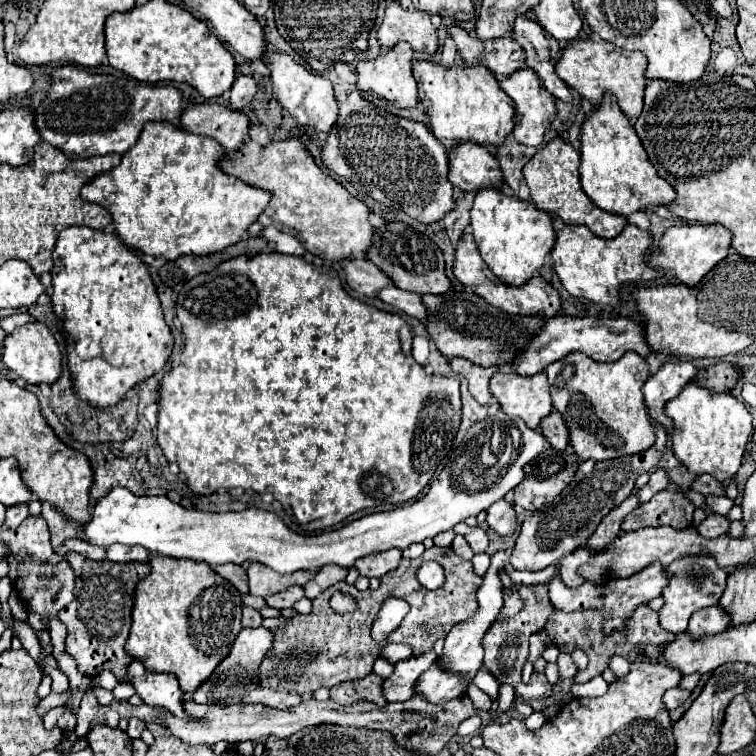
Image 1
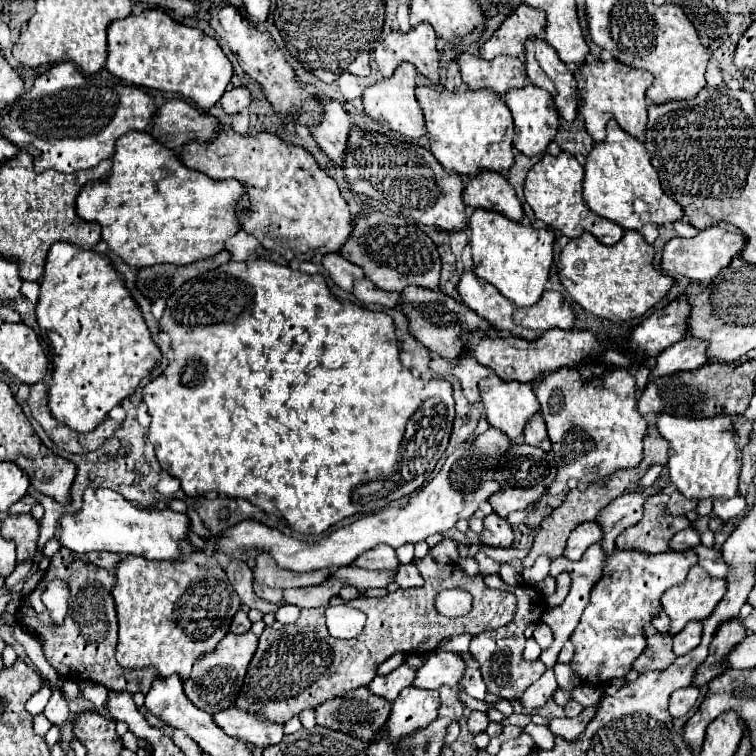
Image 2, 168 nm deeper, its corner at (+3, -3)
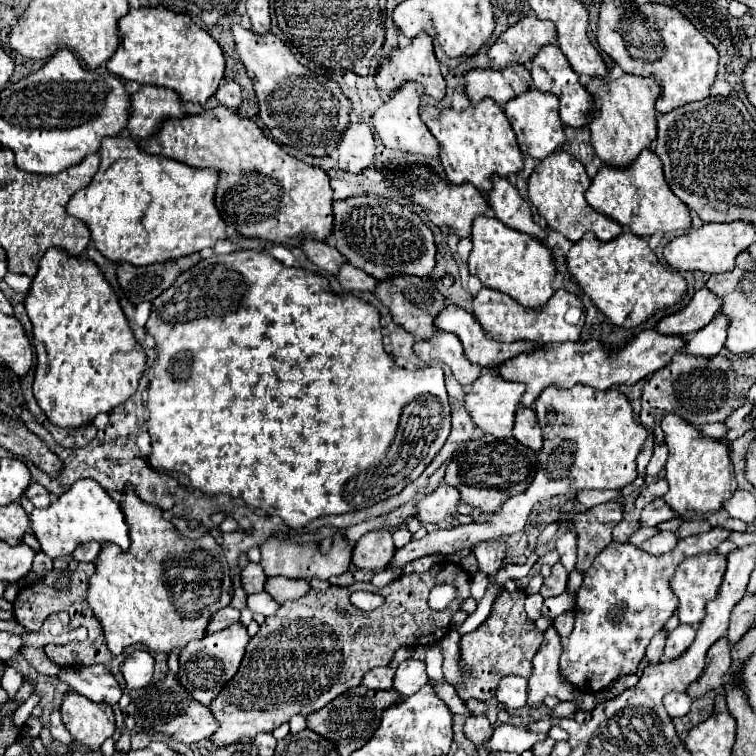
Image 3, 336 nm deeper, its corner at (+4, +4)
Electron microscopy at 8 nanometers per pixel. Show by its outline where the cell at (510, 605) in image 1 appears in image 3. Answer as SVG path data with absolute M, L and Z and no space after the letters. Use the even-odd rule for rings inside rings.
M439 563L425 573L403 575L403 577L391 581L383 589L375 589L371 583L355 583L351 587L329 587L327 591L311 591L309 595L295 599L293 603L281 605L277 615L267 617L265 623L261 625L259 633L255 637L251 637L251 641L247 645L247 653L243 657L243 663L241 663L237 675L223 687L221 695L209 705L209 709L217 715L217 721L221 723L219 729L211 737L215 747L223 747L229 743L253 741L259 731L273 731L281 723L289 721L295 713L309 715L309 713L325 707L329 701L333 701L343 691L357 687L361 683L363 675L367 671L371 671L373 667L389 665L389 661L393 659L393 653L399 647L429 647L433 643L439 643L451 625L453 613L461 609L461 603L469 595L459 593L457 601L451 603L445 609L445 613L433 611L427 605L427 595L435 583L443 583L443 581L449 583L453 579L457 581L459 571L461 571L461 567L453 565L453 573L451 573L447 563L445 565ZM359 589L383 595L385 603L373 611L357 609L349 601L349 595ZM335 609L345 609L347 617L337 615Z

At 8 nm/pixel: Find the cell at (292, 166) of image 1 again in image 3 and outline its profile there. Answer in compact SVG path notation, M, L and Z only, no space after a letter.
M219 105L215 109L209 109L205 111L203 115L189 115L187 119L169 119L163 123L161 131L153 137L153 139L145 139L145 141L139 141L141 149L151 153L151 155L163 155L163 157L169 157L169 159L175 159L175 161L181 161L185 165L191 165L191 167L215 167L219 169L219 185L217 185L217 195L215 195L215 203L217 203L217 209L221 213L221 217L225 219L227 225L233 225L237 233L245 235L245 237L253 237L253 239L263 239L263 241L269 241L269 243L279 243L279 245L301 245L301 239L313 239L313 241L325 241L331 233L333 233L333 189L331 189L331 183L329 183L329 177L327 173L321 169L321 167L315 167L315 165L307 165L291 155L287 155L271 137L267 137L263 133L263 129L259 129L251 119L239 119L237 113L229 111L227 107Z

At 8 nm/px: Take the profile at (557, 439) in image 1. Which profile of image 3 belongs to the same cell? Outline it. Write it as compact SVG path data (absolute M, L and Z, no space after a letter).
M519 407L515 415L515 427L513 427L513 437L519 439L525 447L539 451L543 447L543 433L537 423L535 411L529 407Z

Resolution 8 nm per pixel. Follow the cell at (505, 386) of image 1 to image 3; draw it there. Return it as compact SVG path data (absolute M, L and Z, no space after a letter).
M485 371L473 385L471 385L471 393L467 391L465 395L465 403L467 403L467 411L473 417L473 423L483 431L489 433L497 439L505 439L511 435L513 425L515 425L515 413L517 407L521 405L521 397L525 393L525 383L515 383L515 381L507 381L501 379L501 375Z

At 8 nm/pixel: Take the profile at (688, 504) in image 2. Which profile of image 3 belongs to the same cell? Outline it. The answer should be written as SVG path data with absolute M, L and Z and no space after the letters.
M655 499L651 505L645 505L645 509L641 511L641 523L649 525L649 527L675 519L675 517L677 517L677 513L663 499Z

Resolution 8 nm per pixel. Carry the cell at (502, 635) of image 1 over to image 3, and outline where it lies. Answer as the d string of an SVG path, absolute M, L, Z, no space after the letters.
M505 587L497 595L491 615L485 623L481 623L475 631L465 633L461 637L461 667L471 669L471 677L467 683L457 687L459 697L465 699L479 699L489 701L495 697L497 685L503 677L519 675L525 677L533 673L533 655L539 651L539 645L543 641L543 633L535 629L535 625L527 619L523 603L525 603L525 591L507 591Z

